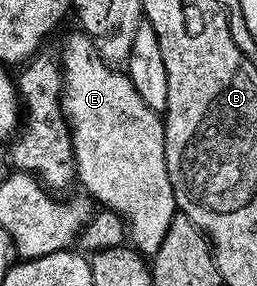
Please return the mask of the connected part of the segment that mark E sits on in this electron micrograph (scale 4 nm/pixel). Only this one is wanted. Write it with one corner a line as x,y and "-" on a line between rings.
74,30
65,40
59,51
63,87
61,90
61,109
73,135
73,160
77,164
76,179
81,180
84,195
96,202
102,209
111,211
125,221
127,240
142,256
152,258
157,253
167,226
179,209
167,174
165,157
164,119
143,98
131,82
131,78
120,67
108,64
97,53
91,38
80,30

